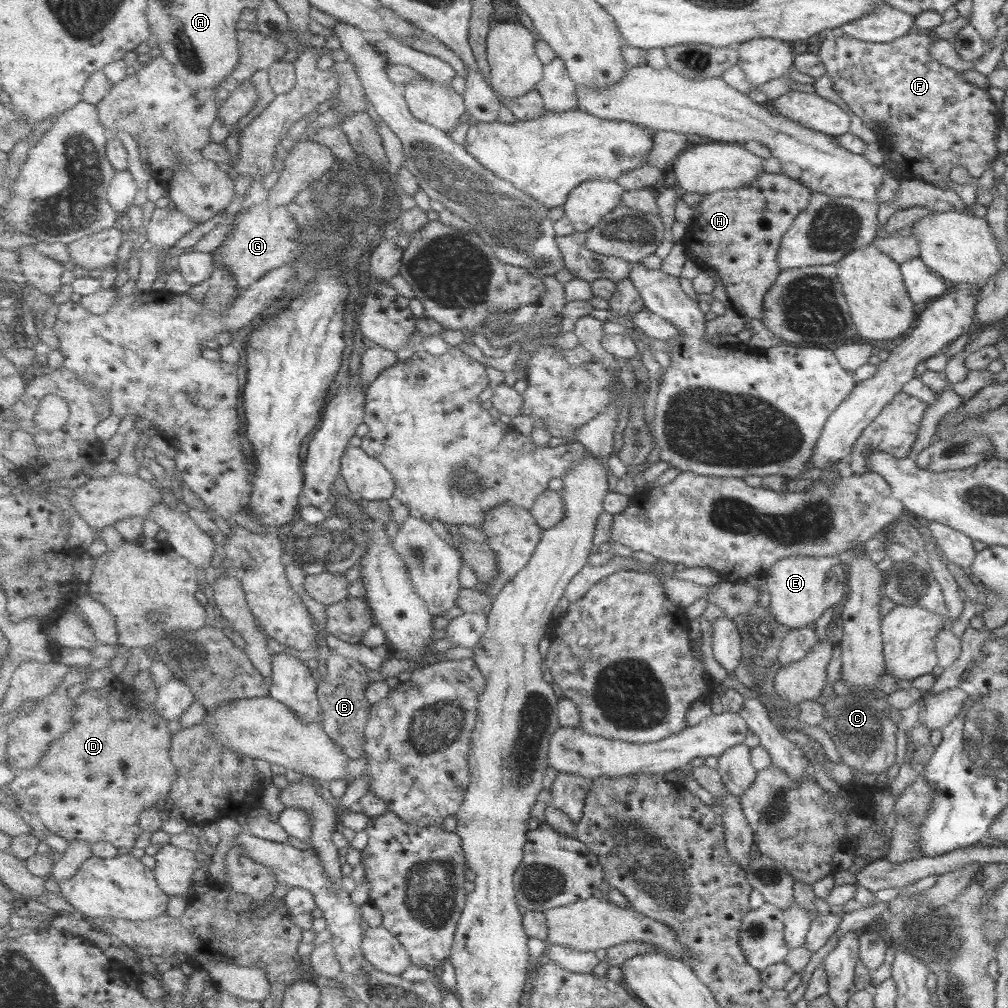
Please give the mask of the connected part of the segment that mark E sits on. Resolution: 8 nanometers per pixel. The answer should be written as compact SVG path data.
M795 556L781 558L765 570L764 588L769 593L768 610L778 624L792 629L813 627L815 621L843 598L847 572L833 556Z

